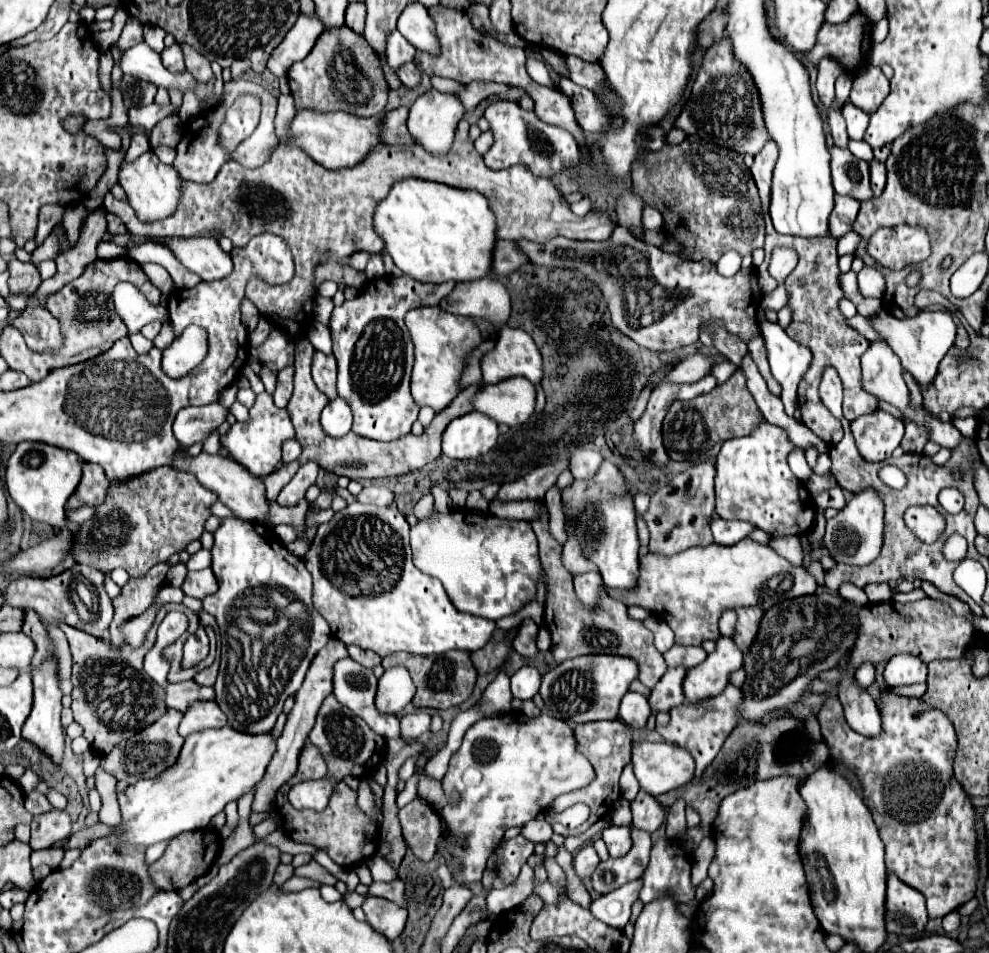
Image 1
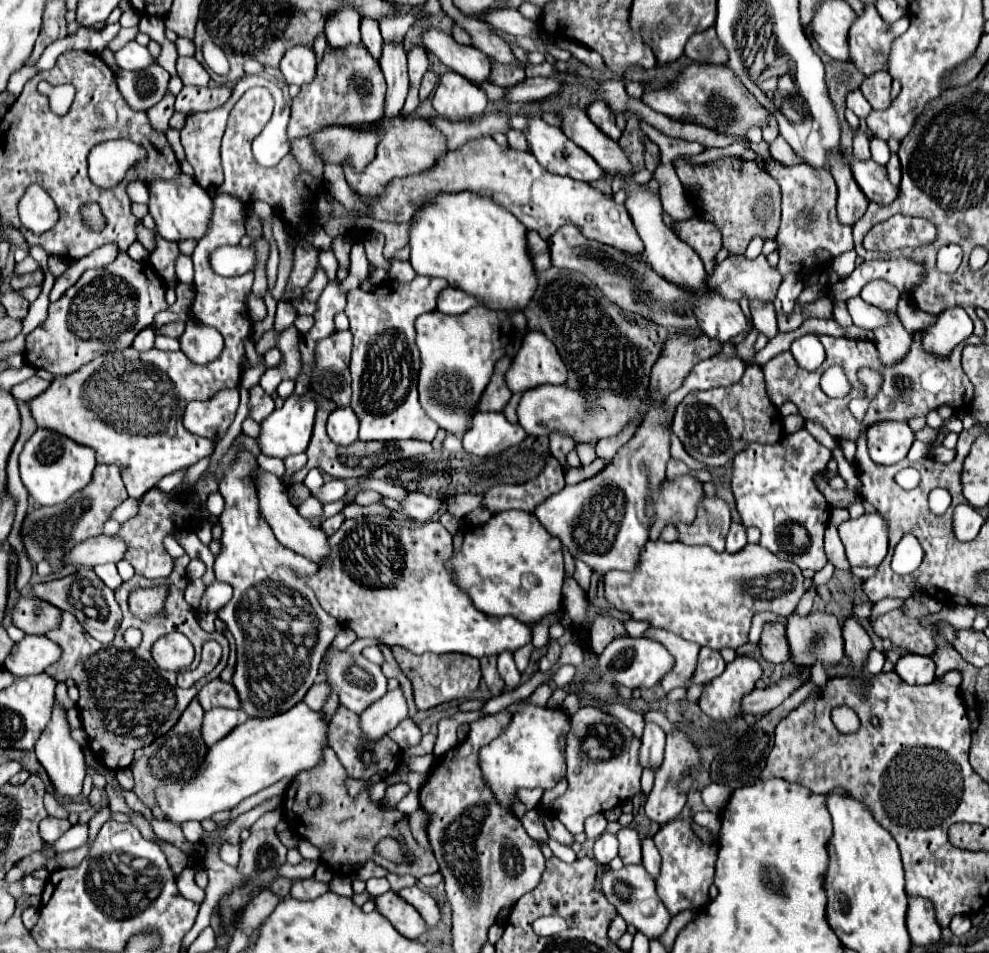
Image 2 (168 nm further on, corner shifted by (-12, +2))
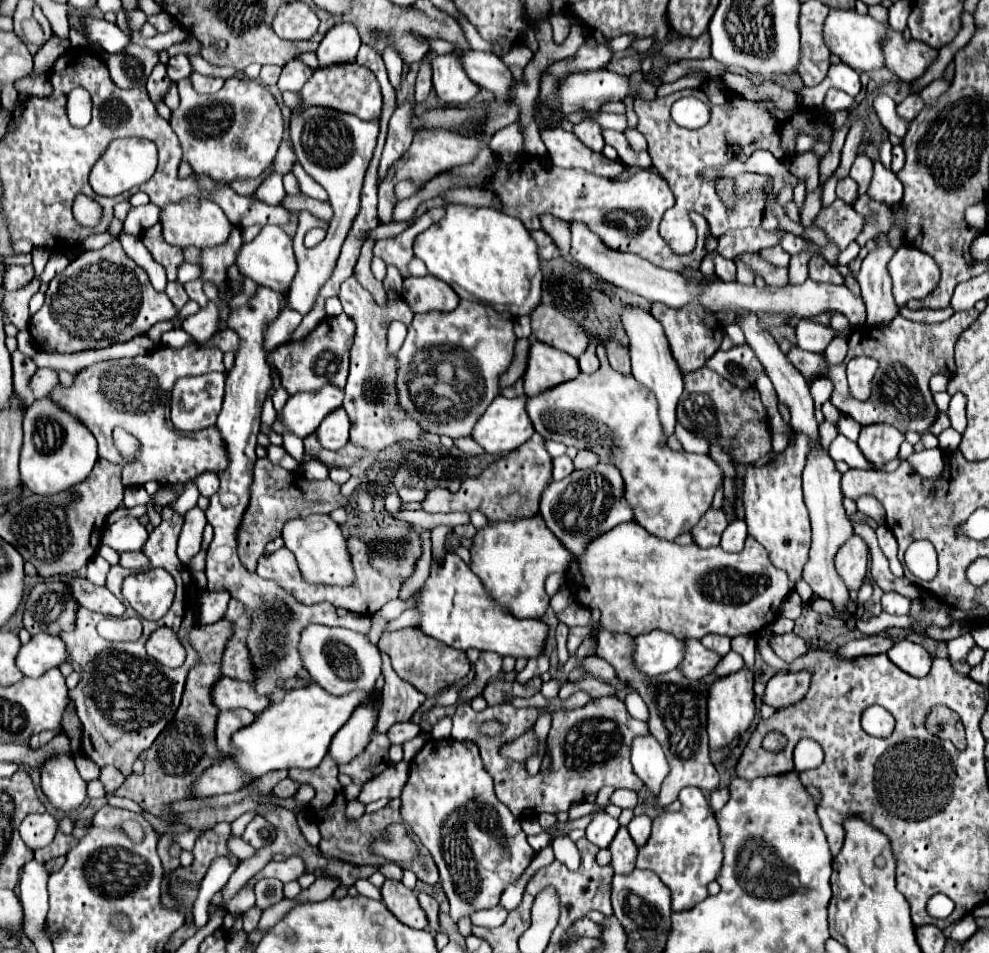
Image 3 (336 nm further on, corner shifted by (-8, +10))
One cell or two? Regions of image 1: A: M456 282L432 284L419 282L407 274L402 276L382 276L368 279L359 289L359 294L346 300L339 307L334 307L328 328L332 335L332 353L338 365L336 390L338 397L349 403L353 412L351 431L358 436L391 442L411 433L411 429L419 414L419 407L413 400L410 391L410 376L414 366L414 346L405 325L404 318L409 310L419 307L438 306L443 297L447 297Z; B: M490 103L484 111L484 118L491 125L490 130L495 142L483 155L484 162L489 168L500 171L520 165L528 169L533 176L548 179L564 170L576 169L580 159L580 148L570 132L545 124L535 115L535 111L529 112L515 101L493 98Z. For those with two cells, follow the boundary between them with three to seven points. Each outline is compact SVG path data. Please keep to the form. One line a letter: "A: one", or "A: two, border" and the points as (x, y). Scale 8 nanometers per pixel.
A: one
B: one

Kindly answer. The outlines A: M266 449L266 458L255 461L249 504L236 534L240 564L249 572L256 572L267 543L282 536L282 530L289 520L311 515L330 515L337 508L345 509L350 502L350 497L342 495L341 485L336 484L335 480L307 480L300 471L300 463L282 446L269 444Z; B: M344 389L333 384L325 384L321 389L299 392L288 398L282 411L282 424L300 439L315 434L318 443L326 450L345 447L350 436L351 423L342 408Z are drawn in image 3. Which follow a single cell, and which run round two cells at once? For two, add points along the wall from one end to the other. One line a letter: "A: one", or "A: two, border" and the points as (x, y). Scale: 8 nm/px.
A: two, border (266, 458), (286, 469), (299, 469)
B: two, border (341, 407), (331, 411), (318, 424), (314, 433)

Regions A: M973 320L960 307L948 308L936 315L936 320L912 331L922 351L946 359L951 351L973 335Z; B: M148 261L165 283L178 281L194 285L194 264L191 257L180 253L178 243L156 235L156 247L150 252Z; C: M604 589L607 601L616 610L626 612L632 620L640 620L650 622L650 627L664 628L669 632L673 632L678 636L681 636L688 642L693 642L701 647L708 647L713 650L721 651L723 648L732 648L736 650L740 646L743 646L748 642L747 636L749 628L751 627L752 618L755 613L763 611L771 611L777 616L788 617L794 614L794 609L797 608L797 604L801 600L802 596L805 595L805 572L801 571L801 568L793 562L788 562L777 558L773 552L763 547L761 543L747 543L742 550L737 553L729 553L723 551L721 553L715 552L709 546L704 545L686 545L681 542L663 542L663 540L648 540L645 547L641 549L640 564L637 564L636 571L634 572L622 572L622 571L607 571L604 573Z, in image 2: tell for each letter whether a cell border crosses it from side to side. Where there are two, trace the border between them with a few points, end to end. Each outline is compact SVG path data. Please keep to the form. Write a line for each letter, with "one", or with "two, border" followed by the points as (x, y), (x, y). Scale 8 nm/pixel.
A: one
B: two, border (179, 252), (173, 259), (176, 280)
C: one

